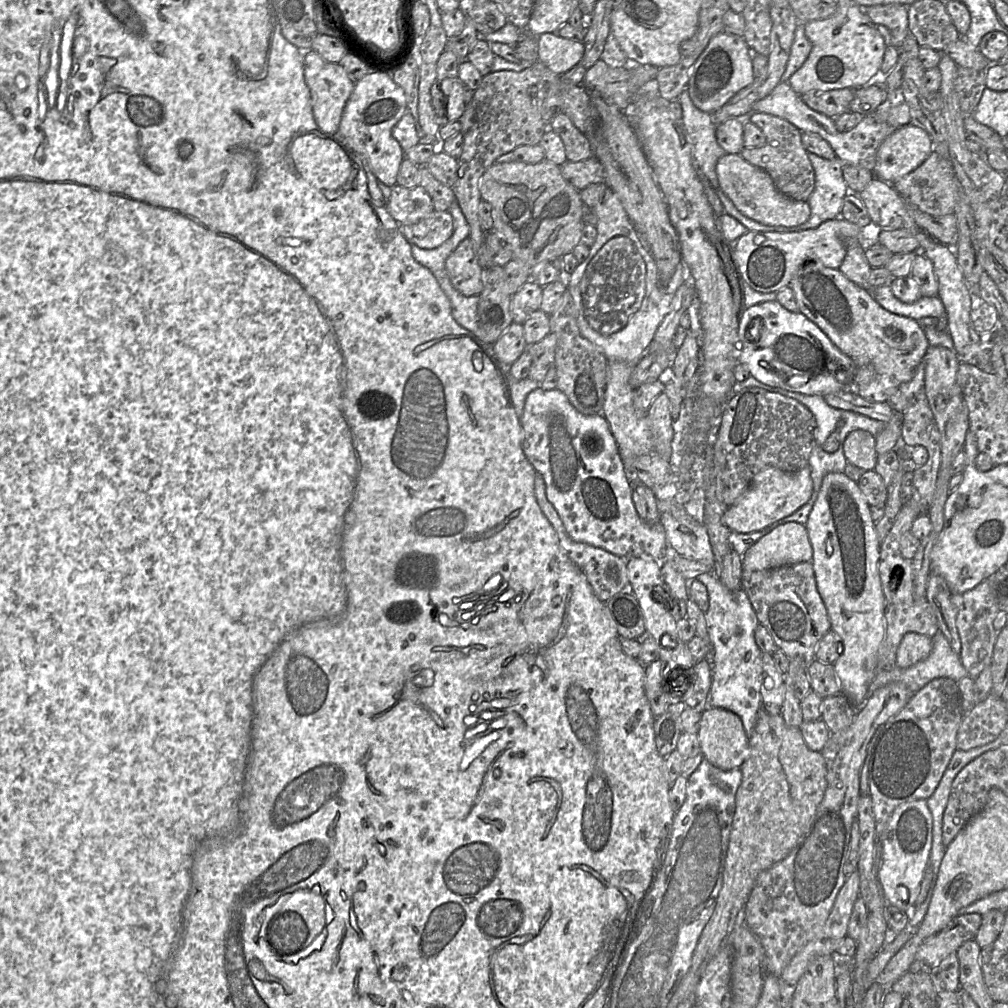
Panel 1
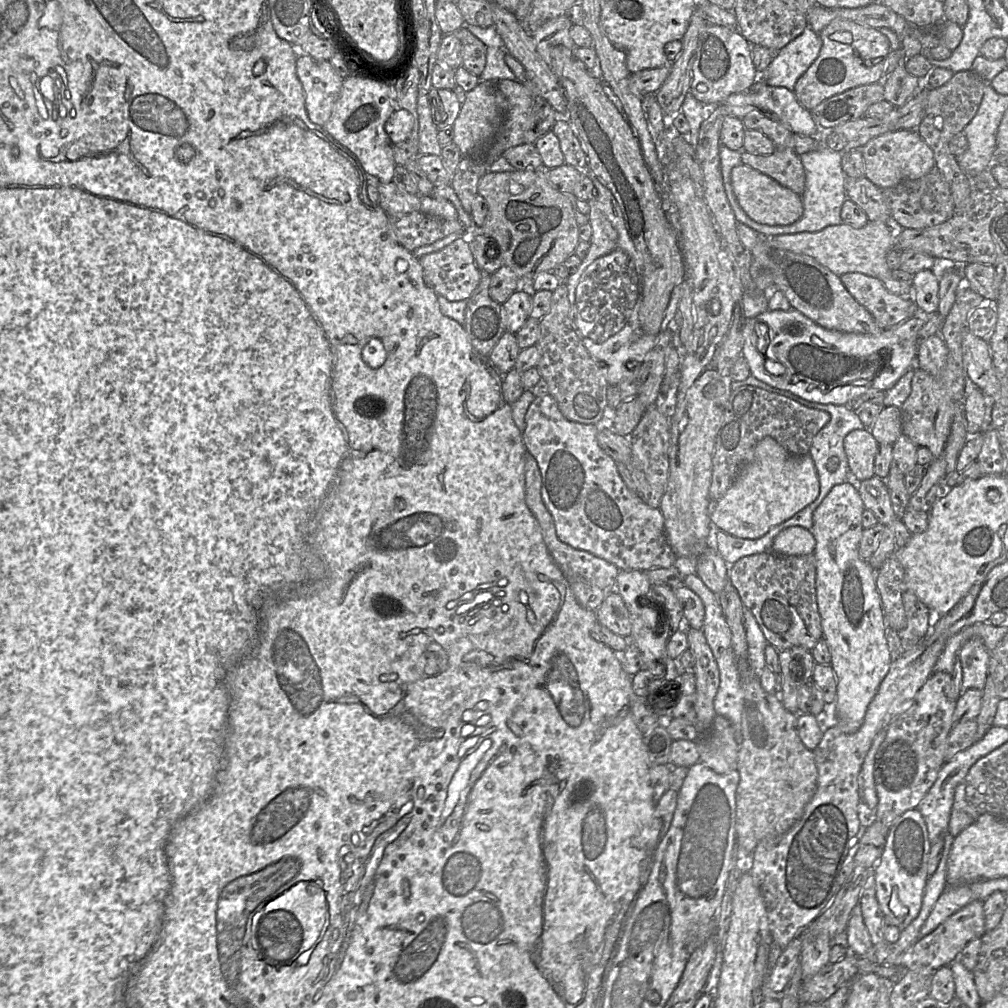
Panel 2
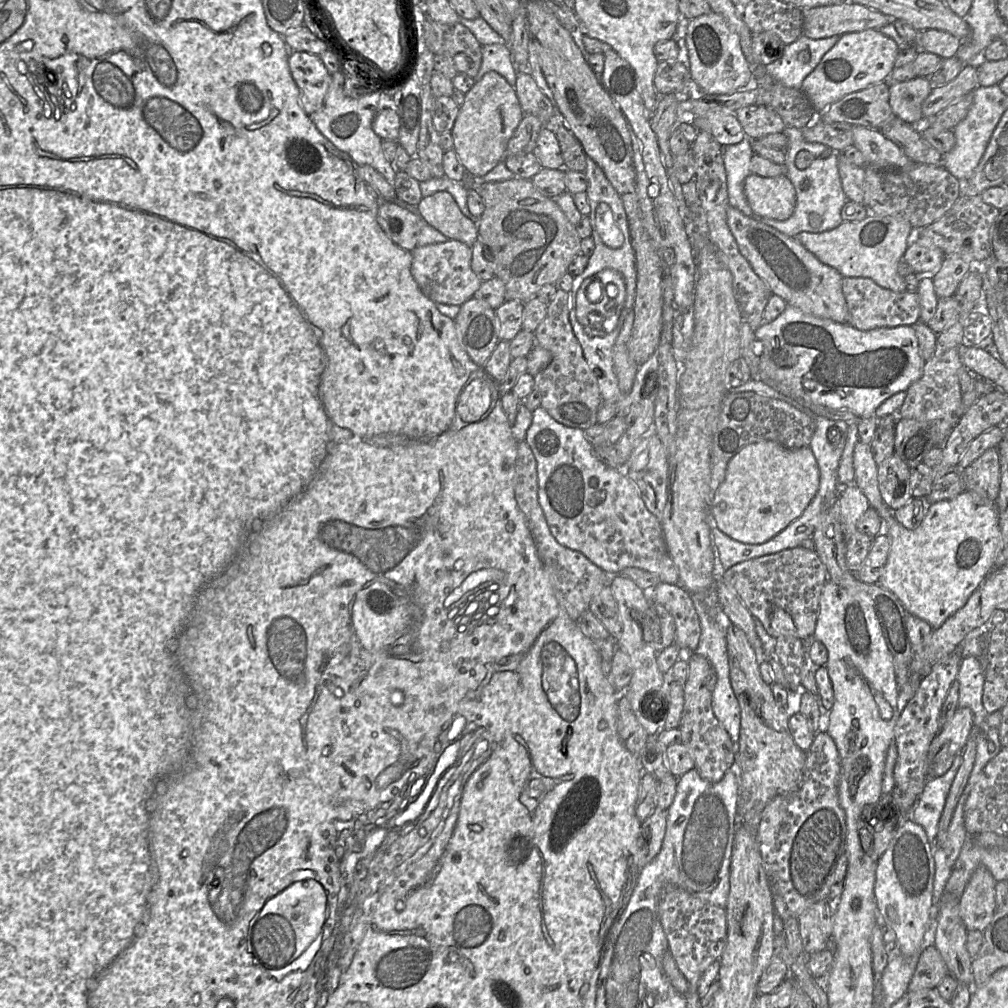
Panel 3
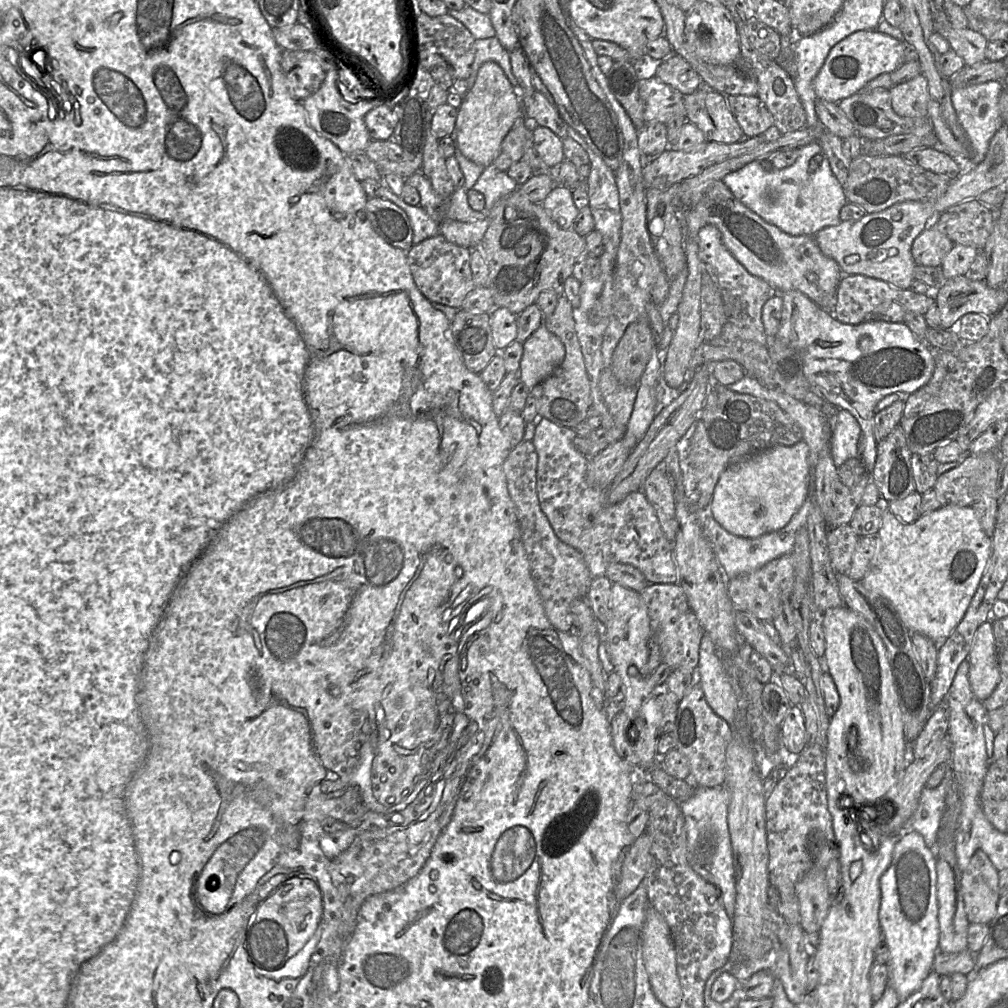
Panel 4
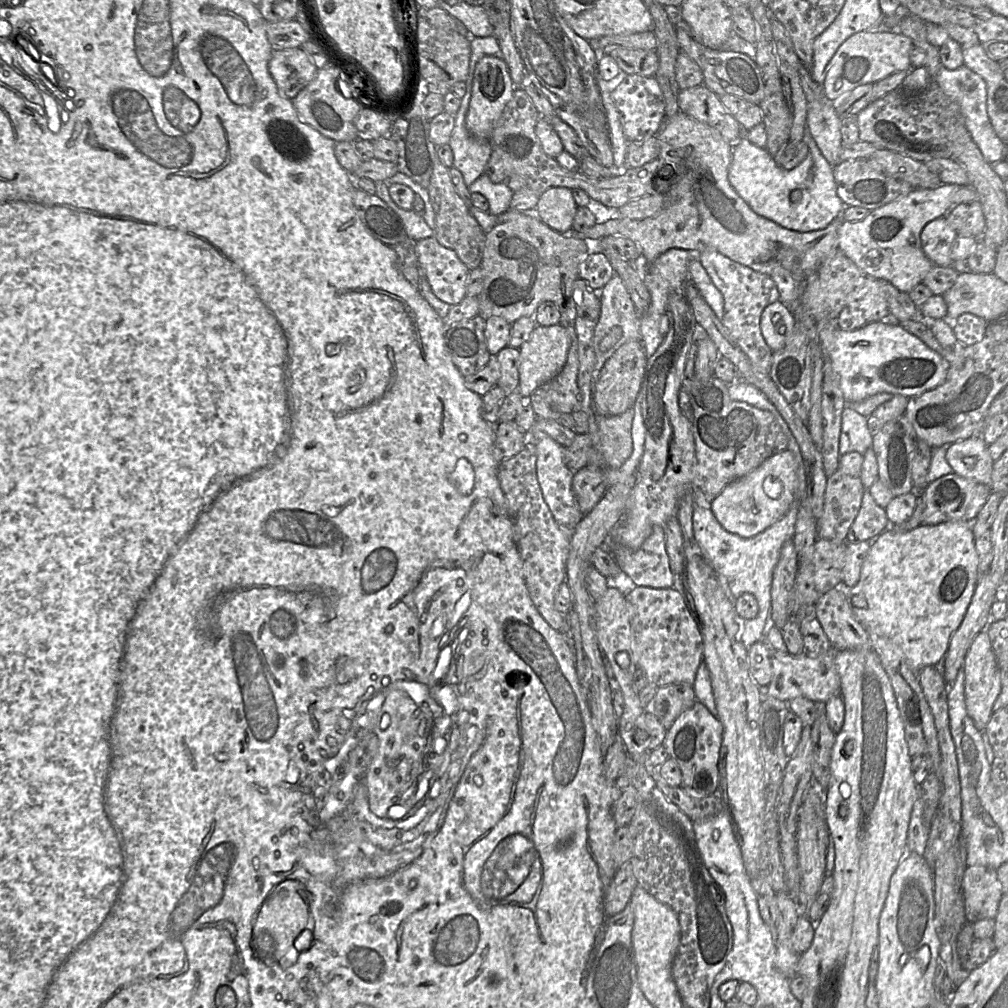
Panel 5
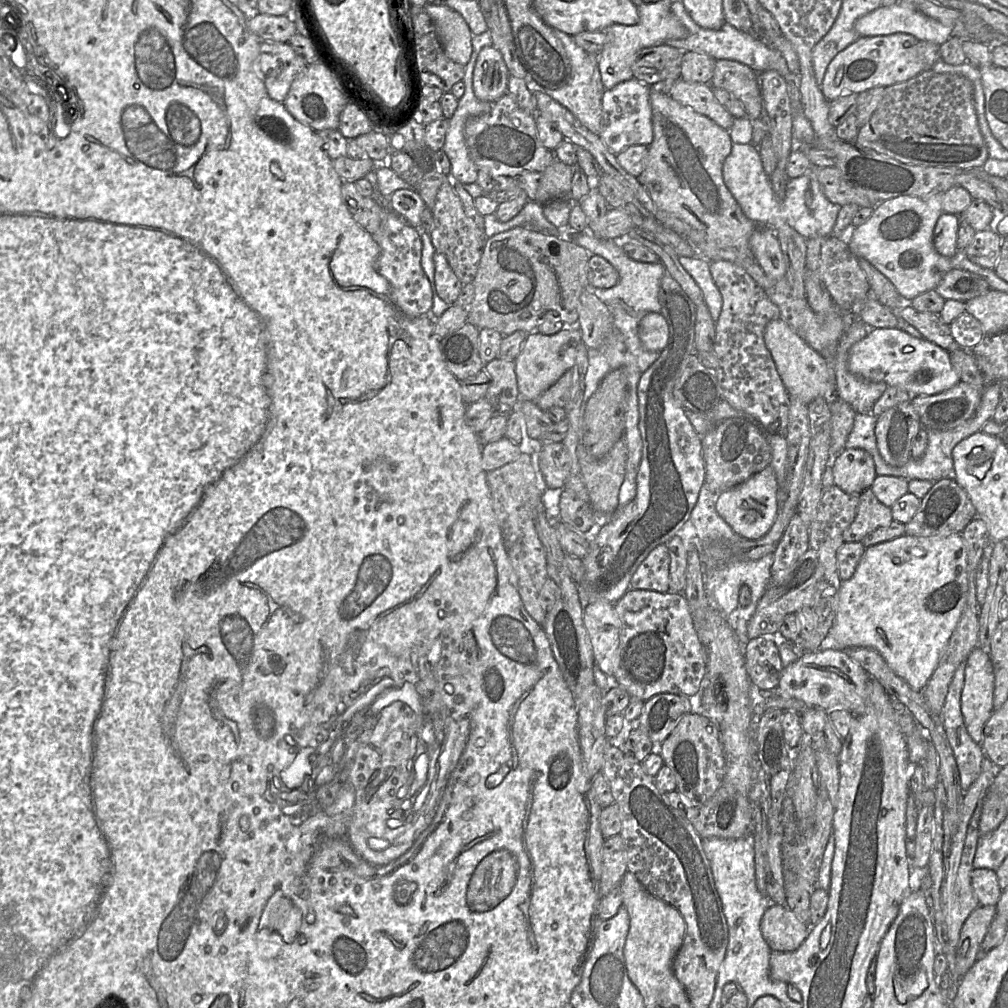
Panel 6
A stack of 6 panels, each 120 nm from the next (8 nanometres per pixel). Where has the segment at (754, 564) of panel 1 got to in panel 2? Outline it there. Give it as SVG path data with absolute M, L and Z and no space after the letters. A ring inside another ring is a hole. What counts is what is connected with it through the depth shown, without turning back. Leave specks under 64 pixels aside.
M792 526L774 539L771 552L778 555L803 556L814 553L816 540L809 529Z

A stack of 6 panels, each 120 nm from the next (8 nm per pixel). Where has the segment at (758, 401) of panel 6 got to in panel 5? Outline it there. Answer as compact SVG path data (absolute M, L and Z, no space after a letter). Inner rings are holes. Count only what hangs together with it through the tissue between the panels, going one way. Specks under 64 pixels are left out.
M705 249L696 254L707 271L712 282L724 298L724 314L722 324L731 338L748 356L753 366L764 374L769 374L773 351L767 345L761 329L760 319L764 309L780 300L777 286L767 274L757 272L748 266L731 260L713 249Z

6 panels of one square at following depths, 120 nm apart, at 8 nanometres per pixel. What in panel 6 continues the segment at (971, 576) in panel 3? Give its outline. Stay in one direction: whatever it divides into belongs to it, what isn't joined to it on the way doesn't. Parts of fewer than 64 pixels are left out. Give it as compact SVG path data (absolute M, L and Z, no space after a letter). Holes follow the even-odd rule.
M953 533L947 536L937 535L927 537L910 536L904 534L892 540L869 546L865 549L853 576L849 580L841 582L835 619L820 648L832 648L839 651L854 647L873 648L883 657L889 668L898 677L907 682L912 690L920 692L927 685L927 682L934 672L938 661L948 643L948 640L950 639L960 619L966 602L967 590L967 556L960 533Z

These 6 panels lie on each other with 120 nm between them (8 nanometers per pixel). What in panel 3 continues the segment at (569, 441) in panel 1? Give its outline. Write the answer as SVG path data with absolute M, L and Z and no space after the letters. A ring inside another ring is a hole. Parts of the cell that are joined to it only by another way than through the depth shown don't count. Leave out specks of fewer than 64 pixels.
M539 406L532 412L532 423L524 441L537 463L539 504L559 544L581 552L608 575L634 567L654 573L661 582L678 583L677 567L668 553L661 521L647 509L623 470L611 468L596 457L593 446L584 437L584 430L560 424Z

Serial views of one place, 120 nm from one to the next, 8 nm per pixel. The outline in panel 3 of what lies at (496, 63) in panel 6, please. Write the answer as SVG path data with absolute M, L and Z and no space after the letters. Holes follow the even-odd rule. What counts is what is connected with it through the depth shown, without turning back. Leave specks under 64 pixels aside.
M496 71L487 72L465 94L451 134L454 151L466 172L483 177L500 161L503 162L508 141L521 122L524 113L515 89Z

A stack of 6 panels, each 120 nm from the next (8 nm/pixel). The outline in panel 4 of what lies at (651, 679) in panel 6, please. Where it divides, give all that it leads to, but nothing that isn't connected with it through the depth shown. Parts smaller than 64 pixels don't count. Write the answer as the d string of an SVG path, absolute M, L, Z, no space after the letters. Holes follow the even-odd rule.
M653 583L639 592L648 610L651 631L655 632L660 646L662 662L672 670L693 672L698 666L699 646L703 629L691 610L686 595L677 583Z

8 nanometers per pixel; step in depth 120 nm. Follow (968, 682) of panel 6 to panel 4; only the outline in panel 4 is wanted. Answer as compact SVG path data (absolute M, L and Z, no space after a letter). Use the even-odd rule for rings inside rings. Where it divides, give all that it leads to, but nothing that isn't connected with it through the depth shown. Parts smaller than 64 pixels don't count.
M985 621L976 630L967 660L971 690L983 702L992 694L1000 678L991 623Z

